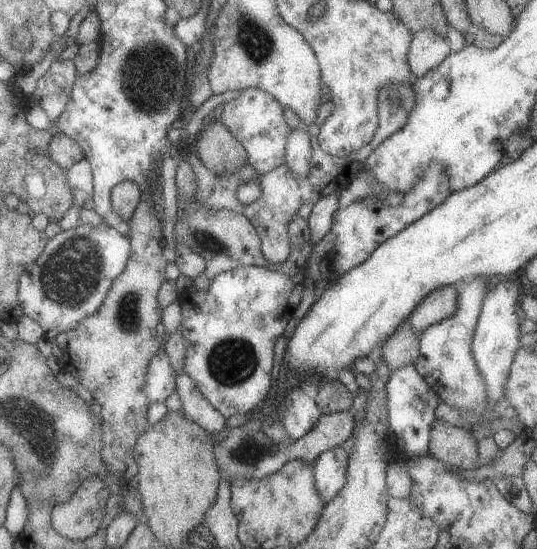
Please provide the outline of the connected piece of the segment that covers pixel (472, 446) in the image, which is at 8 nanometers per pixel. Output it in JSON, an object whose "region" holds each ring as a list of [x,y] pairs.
{"region":[[[435,419],[429,431],[428,453],[459,470],[473,470],[481,466],[476,441],[464,425],[453,427]]]}

